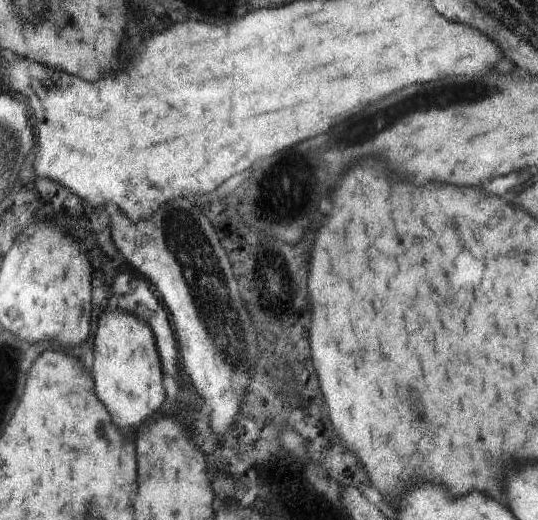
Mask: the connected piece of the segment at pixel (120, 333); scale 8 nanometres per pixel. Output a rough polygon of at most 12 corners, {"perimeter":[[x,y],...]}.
{"perimeter":[[120,309],[100,315],[96,395],[139,430],[166,397],[155,338]]}

